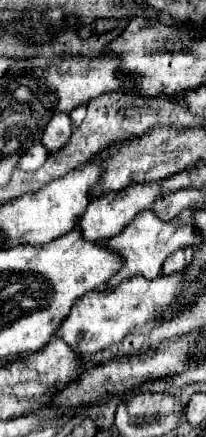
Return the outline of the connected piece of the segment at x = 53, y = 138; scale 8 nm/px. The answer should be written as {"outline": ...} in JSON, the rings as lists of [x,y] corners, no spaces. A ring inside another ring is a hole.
{"outline":[[[56,114],[48,122],[48,128],[44,130],[42,144],[50,152],[56,152],[56,150],[64,148],[64,144],[68,144],[70,136],[72,136],[72,120],[70,120],[70,116],[68,114]]]}

